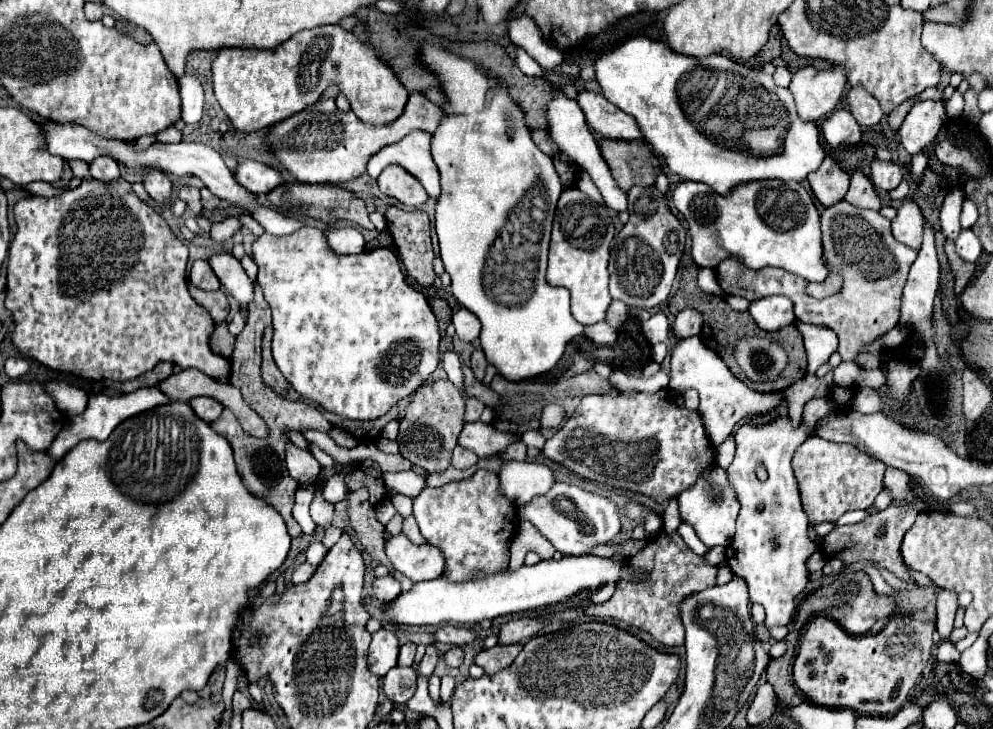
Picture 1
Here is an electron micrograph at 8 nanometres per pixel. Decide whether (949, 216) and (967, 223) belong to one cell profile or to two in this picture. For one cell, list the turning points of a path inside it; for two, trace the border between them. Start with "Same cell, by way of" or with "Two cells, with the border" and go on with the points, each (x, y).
Two cells, with the border (962, 230), (960, 226), (960, 214), (962, 211), (963, 203), (965, 202), (966, 198)

